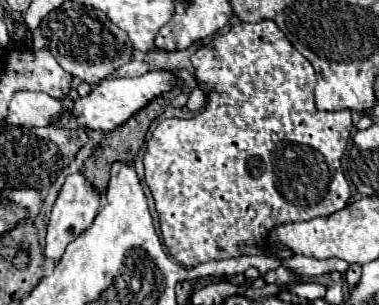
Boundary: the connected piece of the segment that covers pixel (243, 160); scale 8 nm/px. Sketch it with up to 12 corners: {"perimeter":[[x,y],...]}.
{"perimeter":[[272,20],[192,56],[146,184],[172,258],[342,210],[350,110]]}

